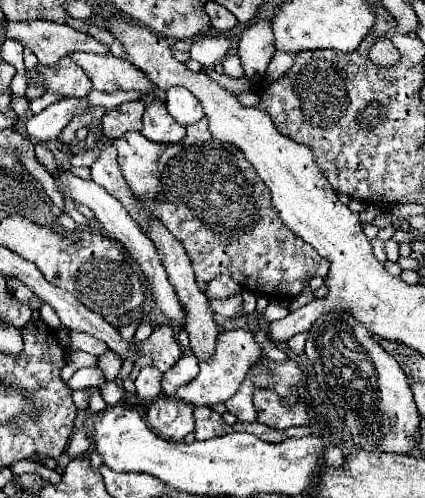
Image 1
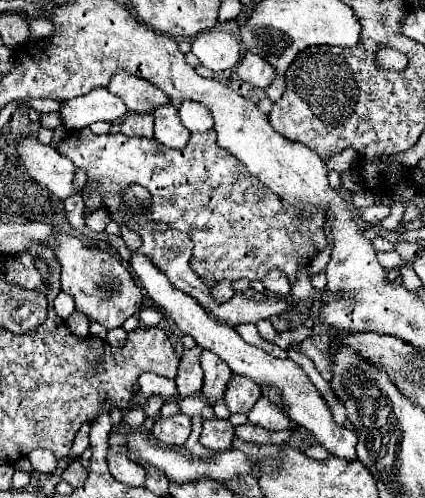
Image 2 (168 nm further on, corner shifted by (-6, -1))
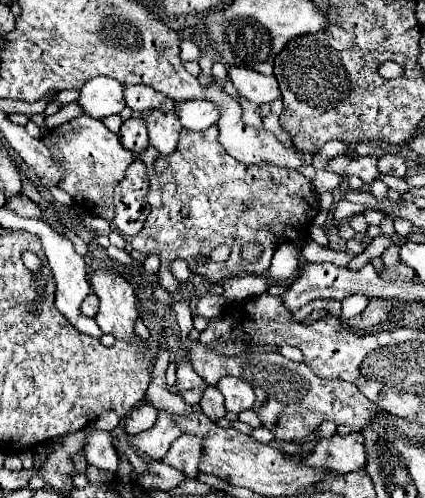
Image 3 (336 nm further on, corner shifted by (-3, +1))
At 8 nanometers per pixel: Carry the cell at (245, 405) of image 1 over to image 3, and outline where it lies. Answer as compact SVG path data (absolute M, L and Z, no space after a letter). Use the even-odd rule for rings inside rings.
M225 377L217 383L217 387L221 389L223 397L225 397L225 407L231 413L241 413L245 409L251 409L255 403L255 393L253 387L237 377Z

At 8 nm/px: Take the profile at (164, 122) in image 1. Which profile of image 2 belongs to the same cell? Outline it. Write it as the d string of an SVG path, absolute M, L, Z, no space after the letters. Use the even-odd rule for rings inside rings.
M162 105L154 111L154 139L170 149L182 149L190 137L190 131L180 123L178 109L174 105Z

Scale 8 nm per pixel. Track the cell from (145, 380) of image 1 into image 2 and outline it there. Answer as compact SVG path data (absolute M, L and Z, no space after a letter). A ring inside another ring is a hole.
M158 395L148 397L146 403L144 403L144 413L146 413L146 417L148 417L148 419L154 419L154 421L160 419L160 407L162 407L162 403L164 403L164 399L158 397Z

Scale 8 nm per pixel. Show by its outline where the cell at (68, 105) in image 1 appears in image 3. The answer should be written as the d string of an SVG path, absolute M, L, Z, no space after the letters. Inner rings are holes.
M93 77L83 85L77 103L81 105L83 113L93 119L117 115L125 107L123 85L109 77Z

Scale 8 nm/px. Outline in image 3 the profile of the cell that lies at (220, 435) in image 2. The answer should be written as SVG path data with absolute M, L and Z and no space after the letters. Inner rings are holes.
M183 433L177 441L173 441L171 449L163 457L165 463L171 467L177 467L179 471L185 471L189 477L199 475L199 463L203 457L203 441L199 435Z

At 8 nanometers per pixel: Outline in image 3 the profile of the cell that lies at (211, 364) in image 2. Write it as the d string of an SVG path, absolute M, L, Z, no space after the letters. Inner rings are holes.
M209 385L203 393L203 399L199 401L203 413L209 417L209 419L219 419L219 417L225 417L225 405L223 405L223 395L221 391L217 389L217 385Z

